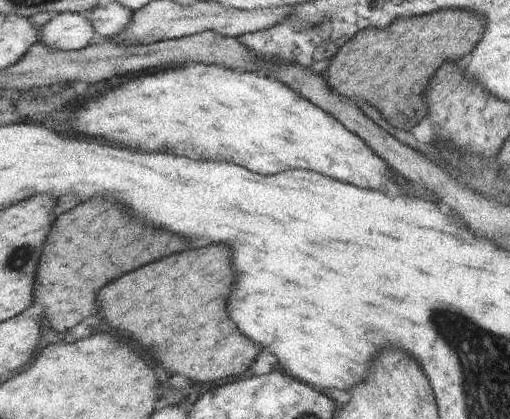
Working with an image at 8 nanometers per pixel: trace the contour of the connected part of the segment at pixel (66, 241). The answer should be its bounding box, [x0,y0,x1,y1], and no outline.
[35,199,188,333]

